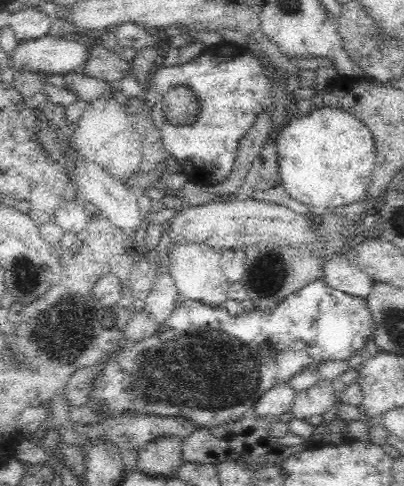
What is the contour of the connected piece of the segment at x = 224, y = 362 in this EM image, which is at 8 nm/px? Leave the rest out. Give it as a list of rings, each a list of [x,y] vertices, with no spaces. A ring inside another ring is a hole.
[[[316,279],[302,287],[300,291],[290,293],[286,299],[282,299],[274,309],[270,311],[252,310],[244,312],[237,316],[228,314],[224,306],[209,306],[202,302],[180,299],[178,305],[174,307],[172,315],[166,319],[162,325],[154,332],[154,336],[142,342],[128,342],[126,345],[121,342],[114,351],[109,351],[106,357],[107,363],[105,369],[99,374],[99,377],[93,382],[90,391],[90,402],[86,402],[93,410],[109,417],[118,417],[122,413],[133,413],[133,415],[170,415],[171,417],[184,417],[196,427],[210,429],[214,426],[226,425],[226,423],[236,423],[242,417],[252,412],[256,401],[264,395],[265,391],[272,389],[274,385],[290,382],[296,373],[302,371],[304,367],[318,367],[320,362],[329,364],[332,361],[346,361],[347,359],[359,354],[368,340],[372,339],[376,329],[375,321],[371,316],[367,306],[367,300],[342,293],[333,287],[330,287],[324,279]]]

